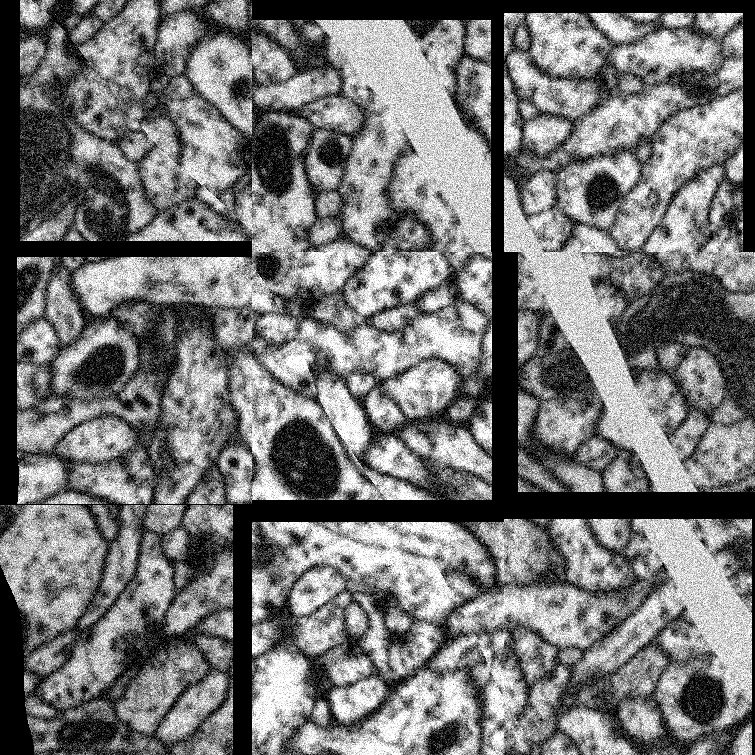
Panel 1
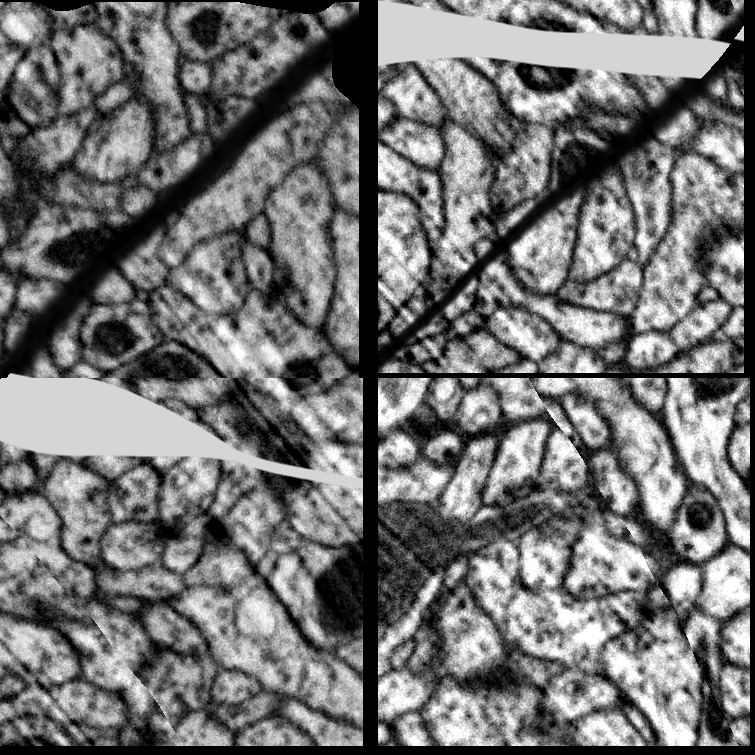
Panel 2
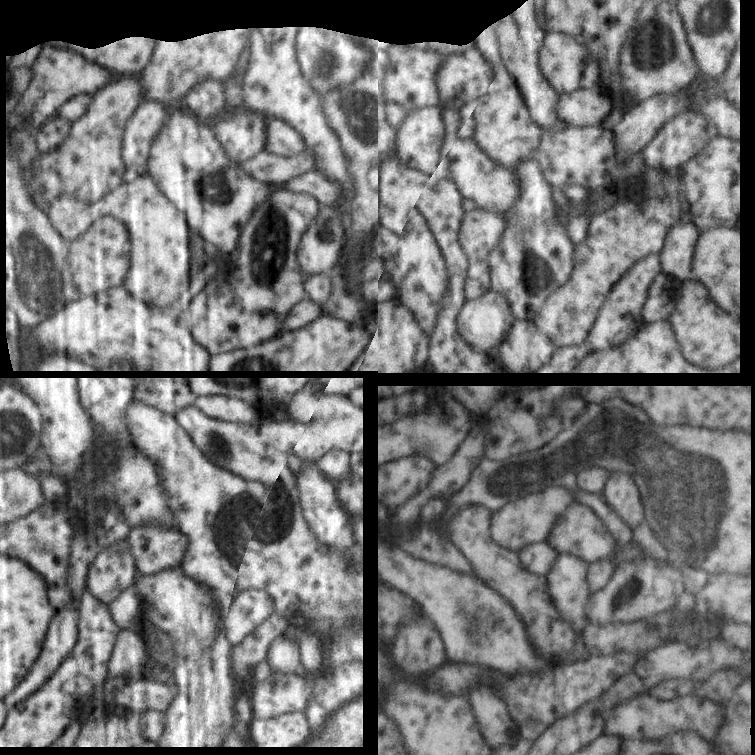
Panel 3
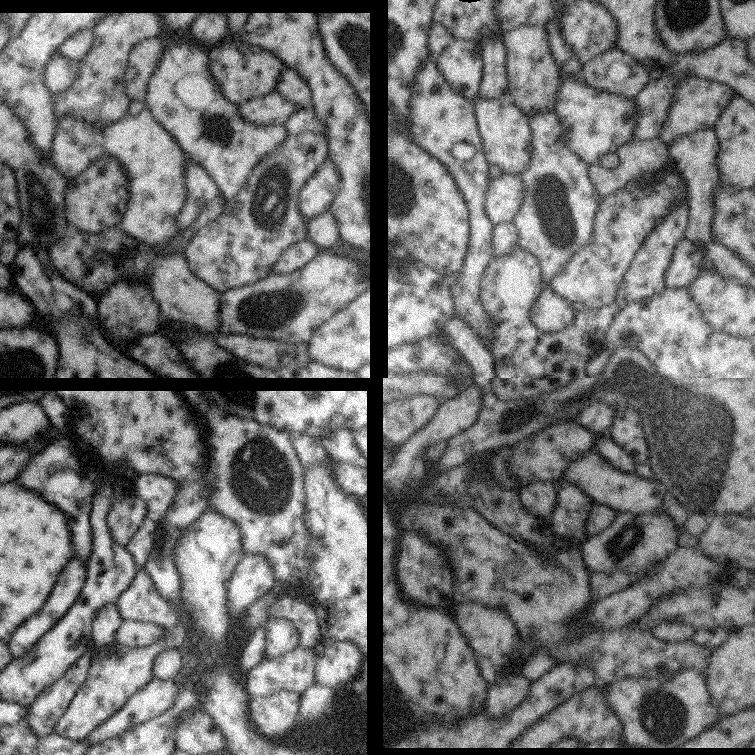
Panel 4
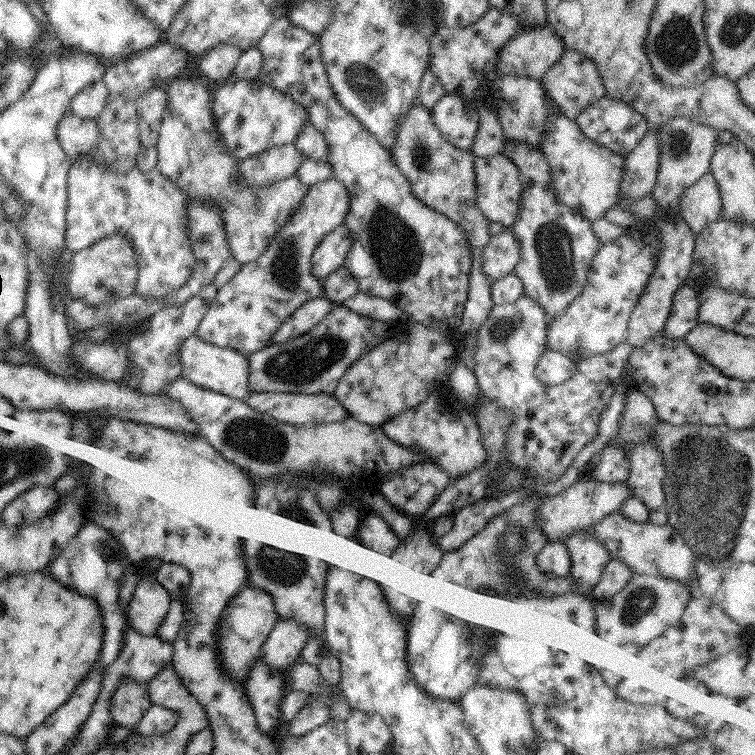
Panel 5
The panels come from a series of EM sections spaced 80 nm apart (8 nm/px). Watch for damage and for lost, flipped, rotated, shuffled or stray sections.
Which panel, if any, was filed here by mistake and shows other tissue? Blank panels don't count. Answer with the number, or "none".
none

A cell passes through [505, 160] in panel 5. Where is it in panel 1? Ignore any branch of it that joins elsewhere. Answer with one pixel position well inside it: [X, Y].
[574, 99]

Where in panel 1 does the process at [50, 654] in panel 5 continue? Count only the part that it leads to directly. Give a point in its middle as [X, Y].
[16, 574]

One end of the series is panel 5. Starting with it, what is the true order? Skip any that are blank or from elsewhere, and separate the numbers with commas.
5, 4, 3, 1, 2

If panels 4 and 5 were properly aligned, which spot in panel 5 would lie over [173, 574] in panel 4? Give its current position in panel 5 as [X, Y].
[200, 655]

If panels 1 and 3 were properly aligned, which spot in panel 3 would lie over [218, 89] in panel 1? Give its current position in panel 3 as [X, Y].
[188, 189]

